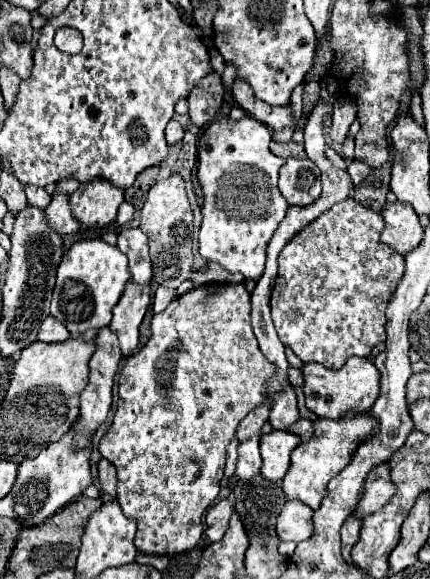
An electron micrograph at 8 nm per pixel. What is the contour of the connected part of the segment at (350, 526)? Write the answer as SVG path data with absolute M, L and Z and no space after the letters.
M348 517L342 525L342 557L346 559L346 563L352 563L352 557L350 557L350 551L352 547L356 545L358 537L360 537L360 521L354 519L354 517Z

